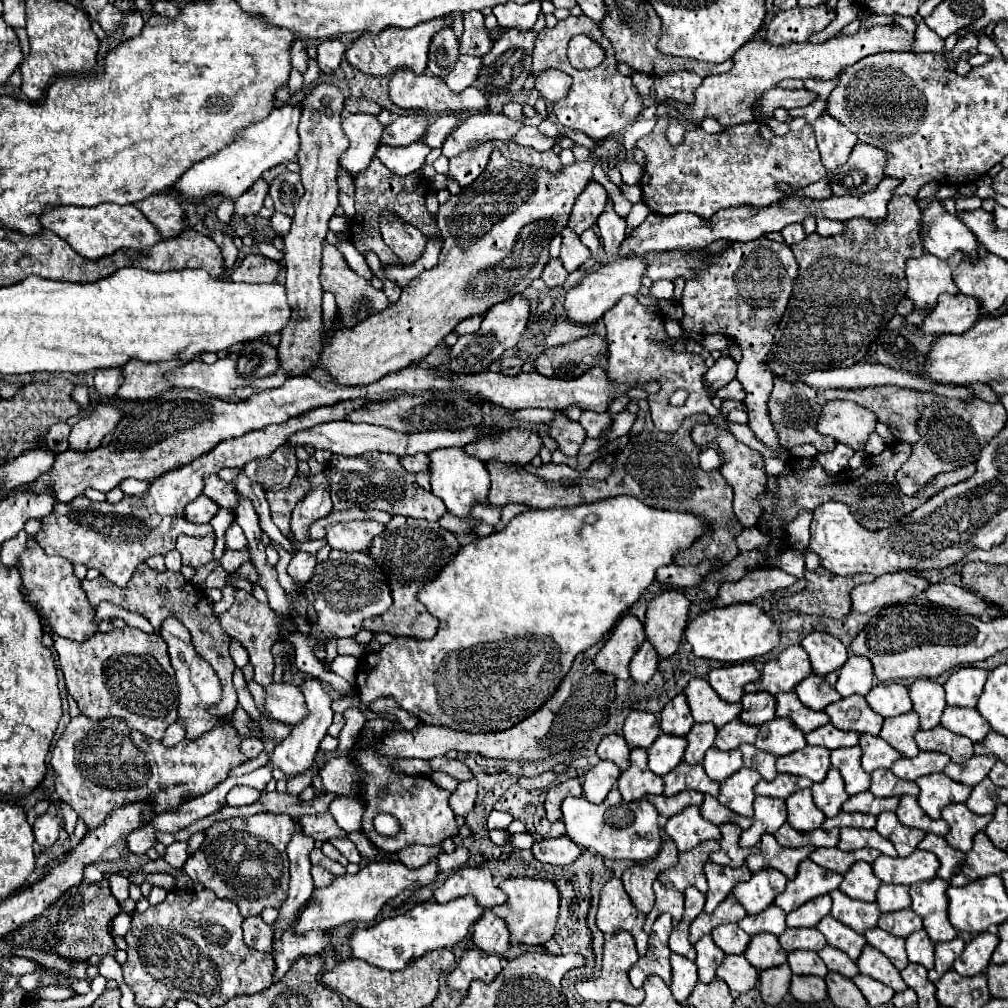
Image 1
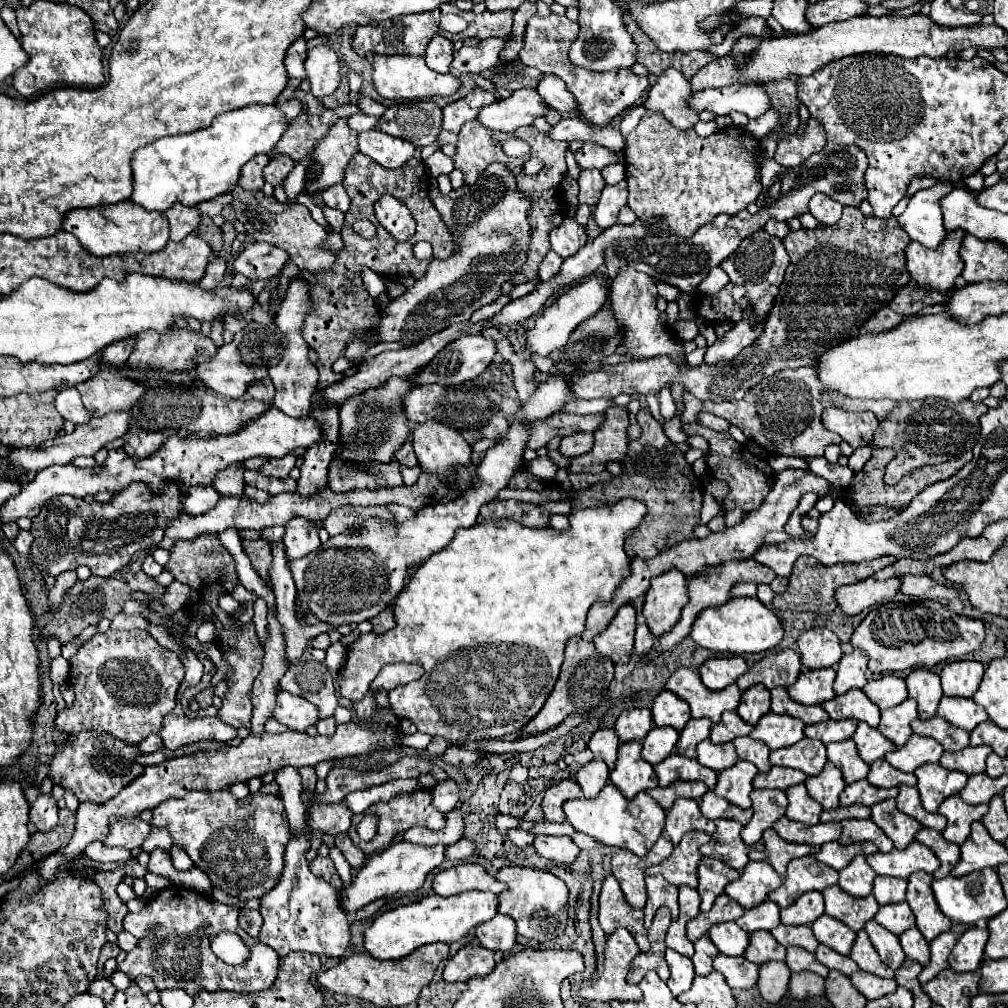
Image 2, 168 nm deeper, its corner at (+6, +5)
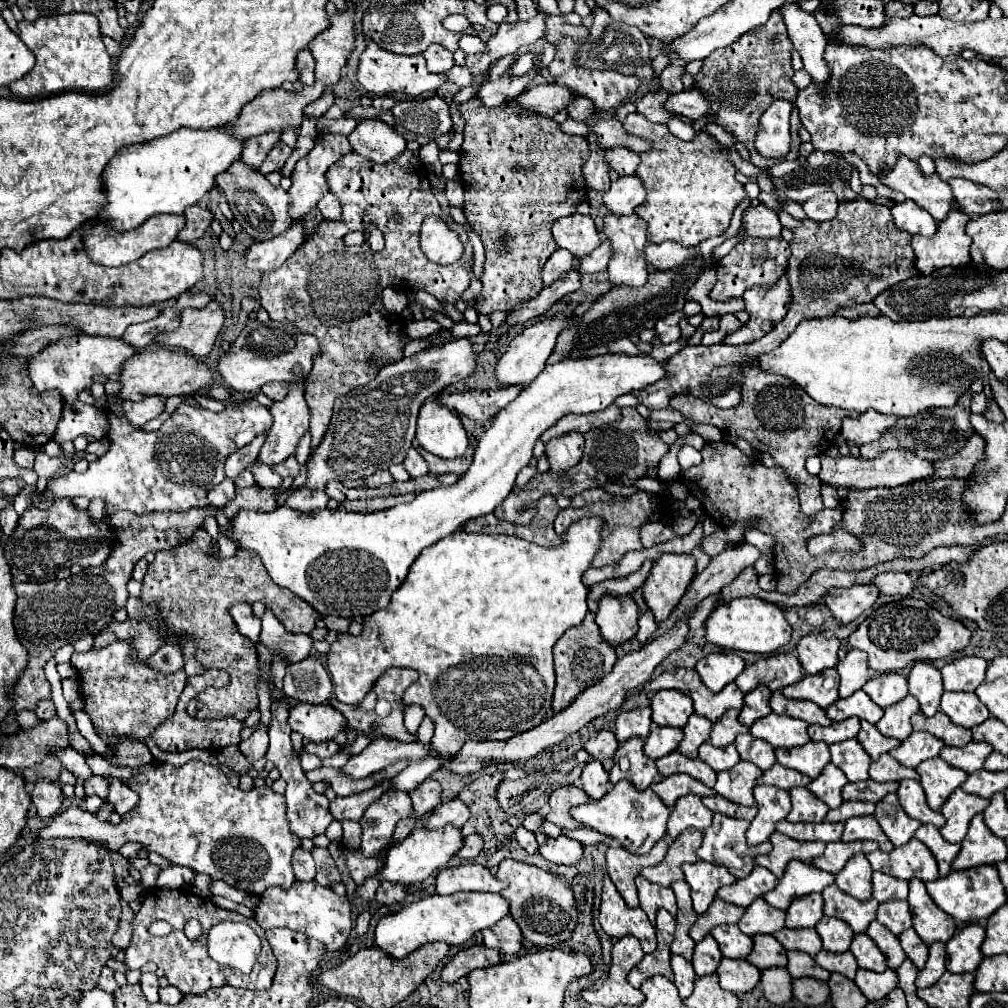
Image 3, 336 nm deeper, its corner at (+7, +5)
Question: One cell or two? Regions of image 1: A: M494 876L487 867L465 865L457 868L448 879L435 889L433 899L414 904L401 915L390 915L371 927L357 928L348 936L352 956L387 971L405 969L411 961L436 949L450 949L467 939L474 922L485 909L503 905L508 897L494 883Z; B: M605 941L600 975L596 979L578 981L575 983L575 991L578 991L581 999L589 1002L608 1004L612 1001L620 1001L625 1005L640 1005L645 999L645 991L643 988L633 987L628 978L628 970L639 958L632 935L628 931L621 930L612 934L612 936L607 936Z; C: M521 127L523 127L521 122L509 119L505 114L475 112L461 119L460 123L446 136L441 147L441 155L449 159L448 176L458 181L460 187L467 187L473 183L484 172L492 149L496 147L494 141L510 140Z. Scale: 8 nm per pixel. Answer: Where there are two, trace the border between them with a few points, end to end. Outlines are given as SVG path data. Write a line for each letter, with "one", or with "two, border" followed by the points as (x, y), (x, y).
A: two, border (432, 899), (442, 903), (452, 898), (470, 895), (484, 909)
B: one
C: two, border (493, 141), (481, 142), (449, 160)

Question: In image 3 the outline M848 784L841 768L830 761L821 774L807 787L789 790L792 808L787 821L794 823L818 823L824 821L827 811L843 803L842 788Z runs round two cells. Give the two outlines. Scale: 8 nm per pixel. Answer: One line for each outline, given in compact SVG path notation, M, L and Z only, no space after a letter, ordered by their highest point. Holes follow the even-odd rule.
M829 761L821 774L812 779L812 782L806 788L825 802L828 808L835 809L844 802L842 788L845 784L848 784L848 781L847 777L844 776L844 772Z
M795 787L788 791L792 808L787 814L787 821L794 823L818 823L824 821L827 804L806 787Z

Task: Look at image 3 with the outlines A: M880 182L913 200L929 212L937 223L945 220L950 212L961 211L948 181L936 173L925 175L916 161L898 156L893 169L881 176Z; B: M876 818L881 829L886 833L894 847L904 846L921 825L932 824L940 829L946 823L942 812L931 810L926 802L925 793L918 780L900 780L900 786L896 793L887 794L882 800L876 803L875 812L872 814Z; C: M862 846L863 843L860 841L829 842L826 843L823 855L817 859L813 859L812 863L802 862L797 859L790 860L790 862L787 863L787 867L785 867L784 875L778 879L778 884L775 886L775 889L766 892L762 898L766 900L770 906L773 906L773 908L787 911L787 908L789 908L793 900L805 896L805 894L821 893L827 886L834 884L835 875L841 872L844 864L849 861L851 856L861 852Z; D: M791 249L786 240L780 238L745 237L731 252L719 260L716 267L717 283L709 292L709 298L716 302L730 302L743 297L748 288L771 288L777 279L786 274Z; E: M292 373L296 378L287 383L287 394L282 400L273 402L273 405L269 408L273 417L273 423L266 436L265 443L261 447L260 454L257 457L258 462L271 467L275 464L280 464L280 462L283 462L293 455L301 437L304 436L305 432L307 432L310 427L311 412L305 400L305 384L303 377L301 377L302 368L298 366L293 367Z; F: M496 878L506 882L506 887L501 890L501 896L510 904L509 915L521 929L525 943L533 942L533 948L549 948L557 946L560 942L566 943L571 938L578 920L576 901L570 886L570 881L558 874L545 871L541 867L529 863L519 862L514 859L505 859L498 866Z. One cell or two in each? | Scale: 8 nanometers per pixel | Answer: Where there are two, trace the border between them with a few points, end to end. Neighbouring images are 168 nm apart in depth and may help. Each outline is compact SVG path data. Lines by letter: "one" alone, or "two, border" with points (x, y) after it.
A: one
B: two, border (896, 793), (895, 795), (902, 809), (922, 824)
C: two, border (812, 864), (823, 869), (834, 875)
D: one
E: one
F: one

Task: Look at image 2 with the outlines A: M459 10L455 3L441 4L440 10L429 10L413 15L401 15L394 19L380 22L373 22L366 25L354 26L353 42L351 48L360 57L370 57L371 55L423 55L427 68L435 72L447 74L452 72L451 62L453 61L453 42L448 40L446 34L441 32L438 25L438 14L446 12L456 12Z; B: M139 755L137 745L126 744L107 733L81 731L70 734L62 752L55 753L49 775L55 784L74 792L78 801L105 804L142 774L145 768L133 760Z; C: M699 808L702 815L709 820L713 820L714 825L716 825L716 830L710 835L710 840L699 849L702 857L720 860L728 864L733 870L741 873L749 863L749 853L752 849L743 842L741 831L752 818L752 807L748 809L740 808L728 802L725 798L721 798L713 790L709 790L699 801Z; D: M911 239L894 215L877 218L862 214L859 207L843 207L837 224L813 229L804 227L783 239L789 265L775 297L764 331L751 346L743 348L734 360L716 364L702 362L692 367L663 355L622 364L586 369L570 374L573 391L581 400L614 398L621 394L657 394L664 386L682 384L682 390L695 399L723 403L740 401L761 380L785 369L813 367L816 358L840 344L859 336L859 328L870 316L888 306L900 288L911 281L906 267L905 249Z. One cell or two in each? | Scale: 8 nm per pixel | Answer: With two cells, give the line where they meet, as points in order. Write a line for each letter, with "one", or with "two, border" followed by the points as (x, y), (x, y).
A: two, border (441, 32), (437, 33), (429, 41), (424, 54)
B: one
C: two, border (714, 821), (720, 817), (732, 818), (739, 821), (743, 826)
D: one

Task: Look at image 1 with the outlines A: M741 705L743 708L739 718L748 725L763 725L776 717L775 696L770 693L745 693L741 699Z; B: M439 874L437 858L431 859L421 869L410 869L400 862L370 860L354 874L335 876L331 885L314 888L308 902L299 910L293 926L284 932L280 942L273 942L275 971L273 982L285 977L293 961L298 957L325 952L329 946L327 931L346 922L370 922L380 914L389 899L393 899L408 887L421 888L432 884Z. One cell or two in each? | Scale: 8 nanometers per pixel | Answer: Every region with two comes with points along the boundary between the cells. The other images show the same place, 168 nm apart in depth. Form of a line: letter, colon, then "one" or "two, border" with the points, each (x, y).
A: one
B: two, border (292, 927), (292, 930), (296, 933), (303, 933), (312, 929), (324, 930), (326, 932)

